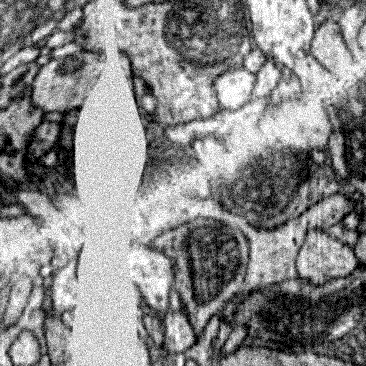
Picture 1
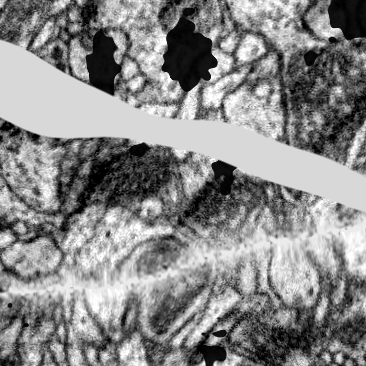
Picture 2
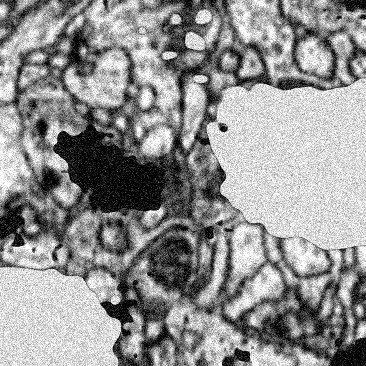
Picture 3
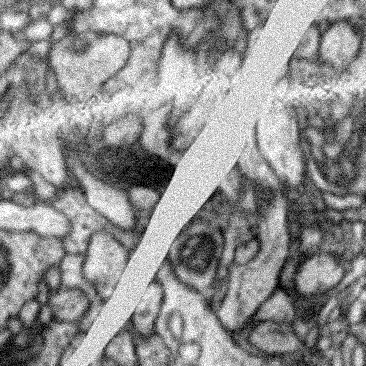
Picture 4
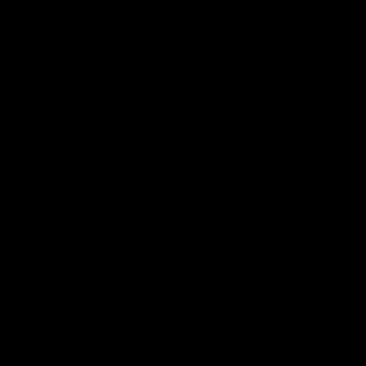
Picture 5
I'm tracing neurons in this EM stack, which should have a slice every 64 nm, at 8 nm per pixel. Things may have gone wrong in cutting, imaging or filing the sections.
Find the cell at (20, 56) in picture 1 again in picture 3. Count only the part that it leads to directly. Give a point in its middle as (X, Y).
(31, 74)

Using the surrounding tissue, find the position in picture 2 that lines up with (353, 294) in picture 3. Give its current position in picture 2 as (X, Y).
(337, 336)

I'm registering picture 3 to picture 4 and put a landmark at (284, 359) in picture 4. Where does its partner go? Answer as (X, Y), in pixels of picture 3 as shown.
(289, 343)

